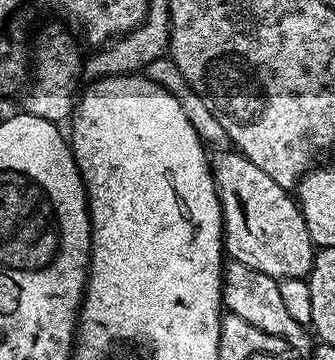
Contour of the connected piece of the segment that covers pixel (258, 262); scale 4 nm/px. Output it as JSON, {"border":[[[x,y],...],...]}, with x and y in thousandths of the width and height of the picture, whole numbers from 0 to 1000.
{"border":[[[657,417],[630,436],[645,536],[669,586],[669,683],[701,731],[782,750],[821,778],[904,778],[931,753],[946,686],[863,525],[830,517],[806,483],[770,472],[746,439],[701,417]]]}

